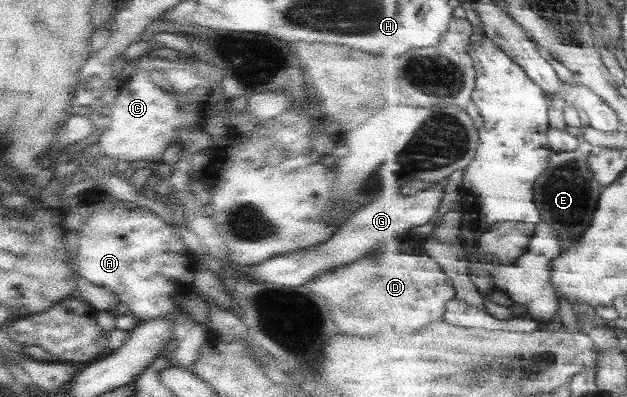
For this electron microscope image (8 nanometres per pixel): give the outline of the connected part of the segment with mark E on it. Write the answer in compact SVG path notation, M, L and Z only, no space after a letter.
M584 141L574 151L554 153L548 161L548 166L534 183L536 205L541 208L542 217L550 225L554 225L563 247L582 239L586 229L593 224L593 217L597 213L601 194L605 191L602 185L594 179L594 174L588 166L590 153L593 151L594 148L588 144L588 141Z

